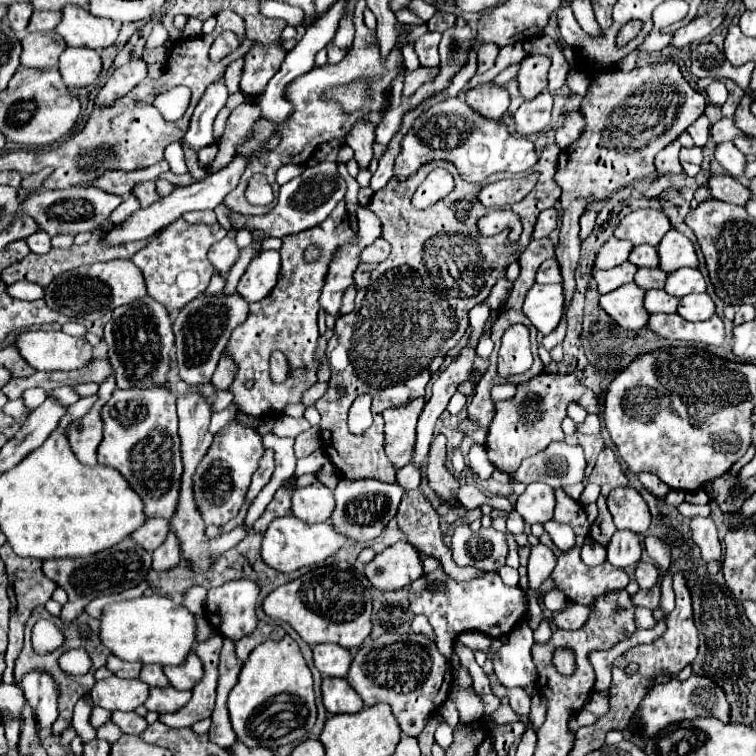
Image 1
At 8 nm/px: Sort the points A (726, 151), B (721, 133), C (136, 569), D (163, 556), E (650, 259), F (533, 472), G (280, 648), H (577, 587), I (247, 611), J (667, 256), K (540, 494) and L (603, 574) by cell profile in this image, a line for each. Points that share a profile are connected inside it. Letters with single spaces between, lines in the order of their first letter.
A
B
C
D
E
F
G
H L
I
J
K

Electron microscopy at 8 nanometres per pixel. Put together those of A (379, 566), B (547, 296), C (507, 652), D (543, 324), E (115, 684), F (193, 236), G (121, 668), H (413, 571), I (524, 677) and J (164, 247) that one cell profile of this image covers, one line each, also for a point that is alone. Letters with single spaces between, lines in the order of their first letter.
A H
B D
C I
E
F J
G

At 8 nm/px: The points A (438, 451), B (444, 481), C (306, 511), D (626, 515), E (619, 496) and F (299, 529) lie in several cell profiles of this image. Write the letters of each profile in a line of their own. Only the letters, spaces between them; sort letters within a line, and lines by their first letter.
A B
C
D E
F

